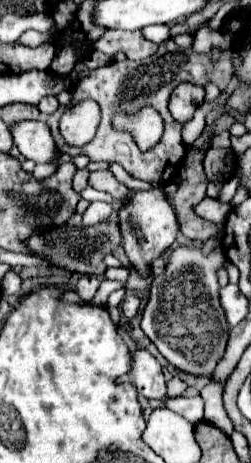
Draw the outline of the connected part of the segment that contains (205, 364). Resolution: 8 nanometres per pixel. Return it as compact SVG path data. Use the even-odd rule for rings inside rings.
M180 246L170 254L170 262L162 276L156 276L150 286L150 300L142 316L144 334L156 344L162 356L176 368L196 374L210 376L214 364L226 350L228 324L218 304L218 278L216 270L222 268L226 256L222 248L204 256L202 246Z

